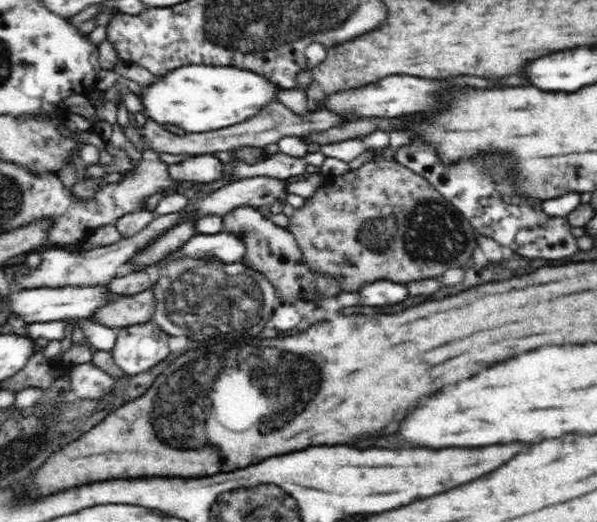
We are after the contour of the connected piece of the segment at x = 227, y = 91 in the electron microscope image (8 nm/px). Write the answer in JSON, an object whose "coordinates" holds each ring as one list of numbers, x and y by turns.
{"coordinates":[[189,65,169,72,161,78,156,78,156,82,146,86,147,90,141,96,142,105,147,117,153,119,159,125,175,124,183,128,187,133,209,132,225,128,233,124,239,124,244,120,256,116,263,108,269,104,278,101,277,92,282,87,274,84,265,76,243,68,233,66,215,66,215,65]]}

